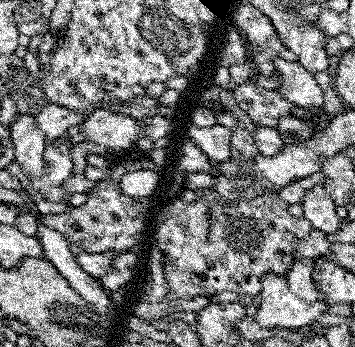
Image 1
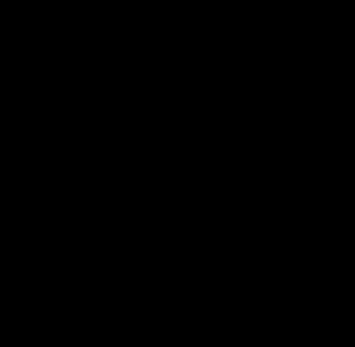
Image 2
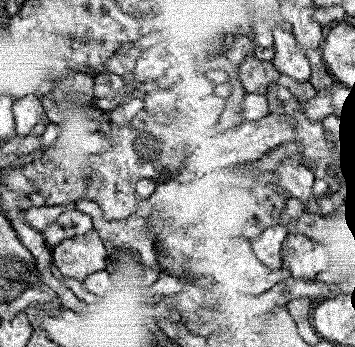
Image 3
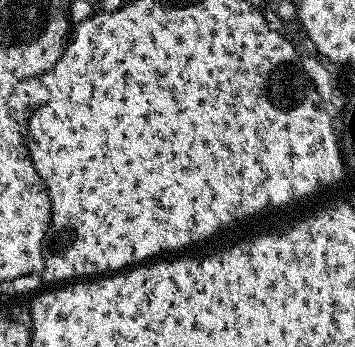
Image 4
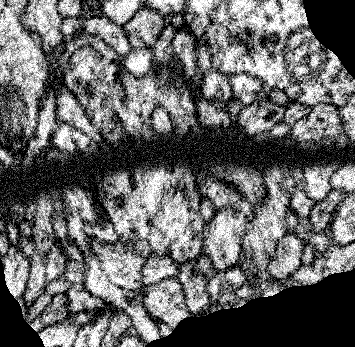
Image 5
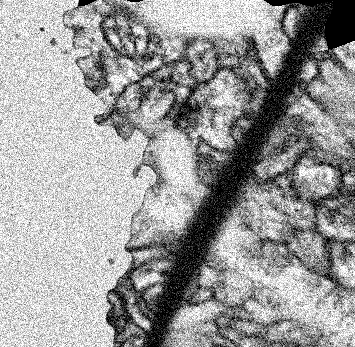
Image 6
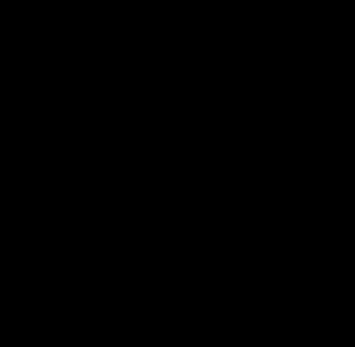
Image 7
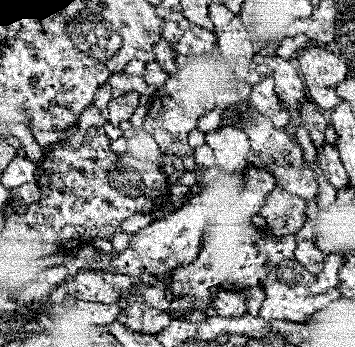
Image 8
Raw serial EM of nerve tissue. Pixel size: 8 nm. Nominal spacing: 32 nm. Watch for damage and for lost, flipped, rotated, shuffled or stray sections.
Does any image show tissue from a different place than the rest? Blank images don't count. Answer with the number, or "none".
4

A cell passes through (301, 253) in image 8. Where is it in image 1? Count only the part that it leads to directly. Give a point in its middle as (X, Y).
(300, 278)

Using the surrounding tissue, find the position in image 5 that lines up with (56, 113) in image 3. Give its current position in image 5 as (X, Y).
(163, 51)

